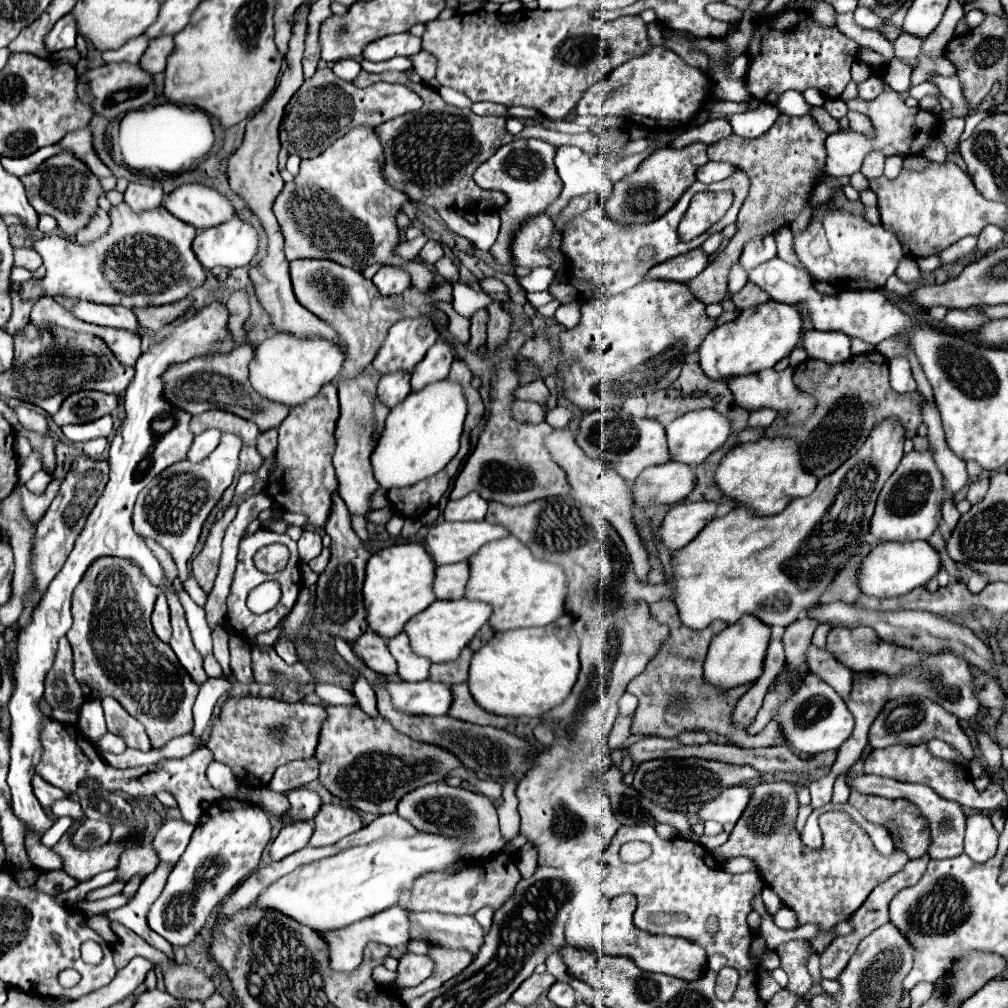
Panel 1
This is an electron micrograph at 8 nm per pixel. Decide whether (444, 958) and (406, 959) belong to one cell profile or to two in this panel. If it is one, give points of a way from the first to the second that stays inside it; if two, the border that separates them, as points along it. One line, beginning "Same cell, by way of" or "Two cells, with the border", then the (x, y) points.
Two cells, with the border (397, 991), (403, 988), (418, 986), (431, 976), (435, 963), (427, 954)

